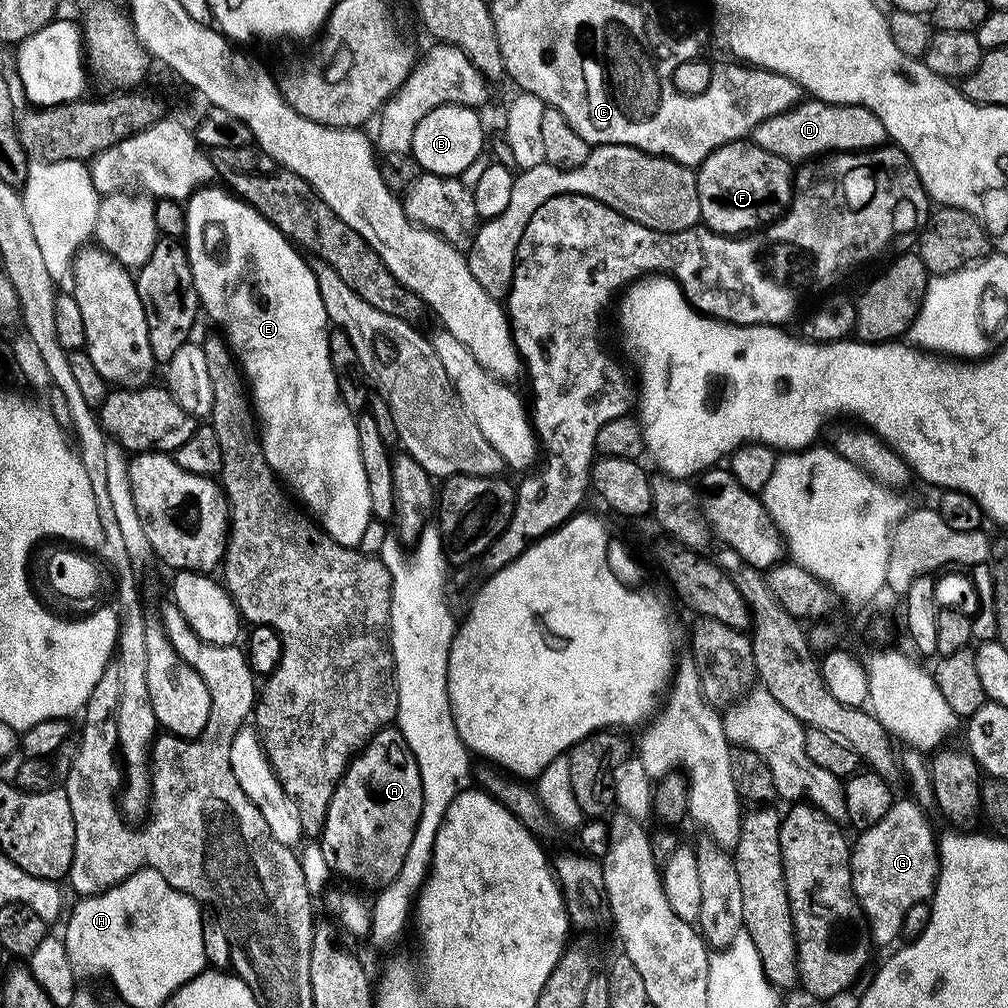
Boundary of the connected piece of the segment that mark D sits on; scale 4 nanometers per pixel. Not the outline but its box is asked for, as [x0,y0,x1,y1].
[750,98,888,162]

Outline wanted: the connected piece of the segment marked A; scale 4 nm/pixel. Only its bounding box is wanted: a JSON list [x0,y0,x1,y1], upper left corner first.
[318,727,423,888]

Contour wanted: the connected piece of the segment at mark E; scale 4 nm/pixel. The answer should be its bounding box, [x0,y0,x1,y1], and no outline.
[182,186,374,548]

